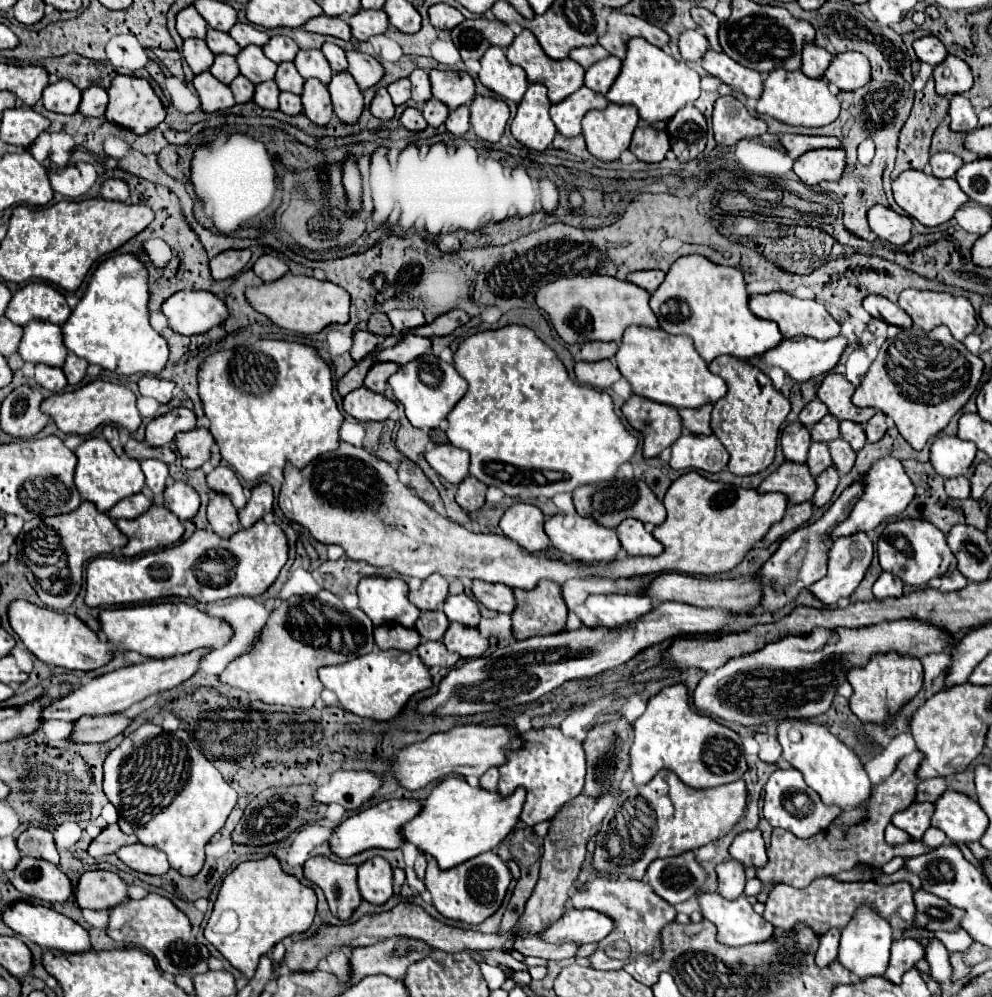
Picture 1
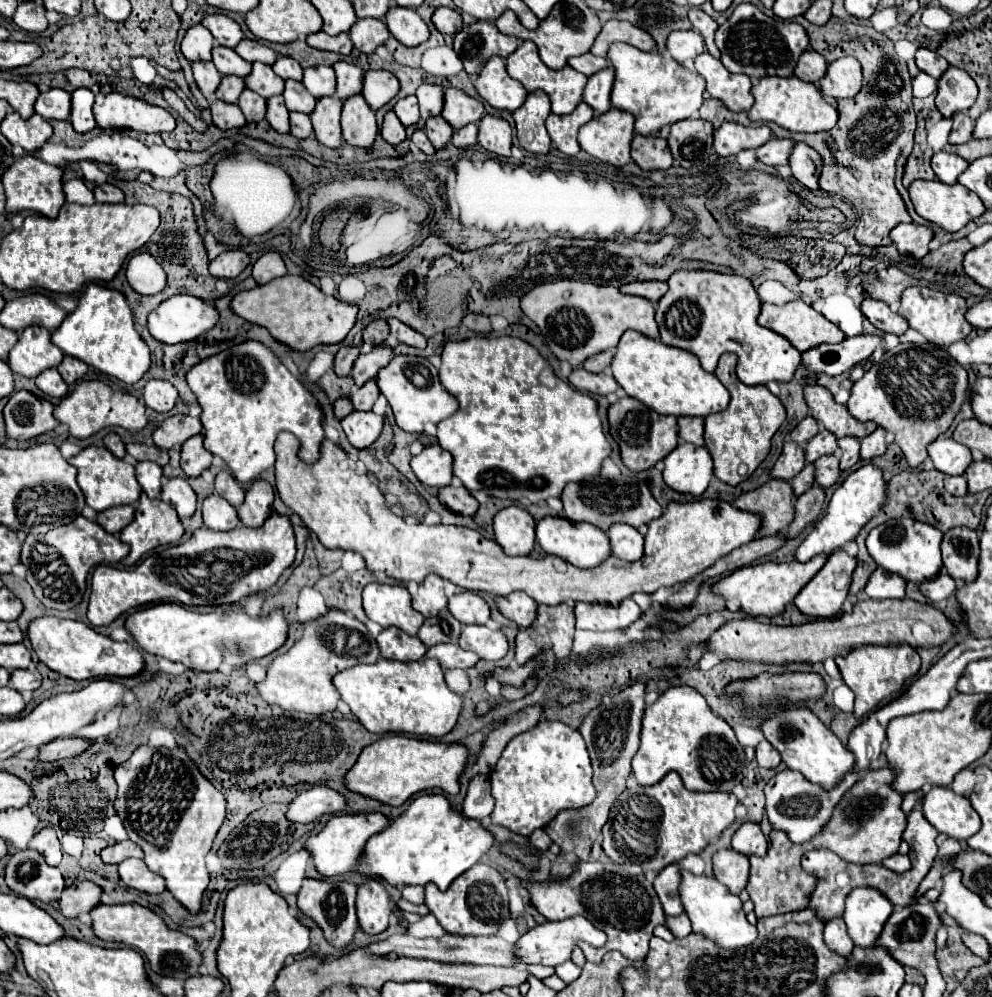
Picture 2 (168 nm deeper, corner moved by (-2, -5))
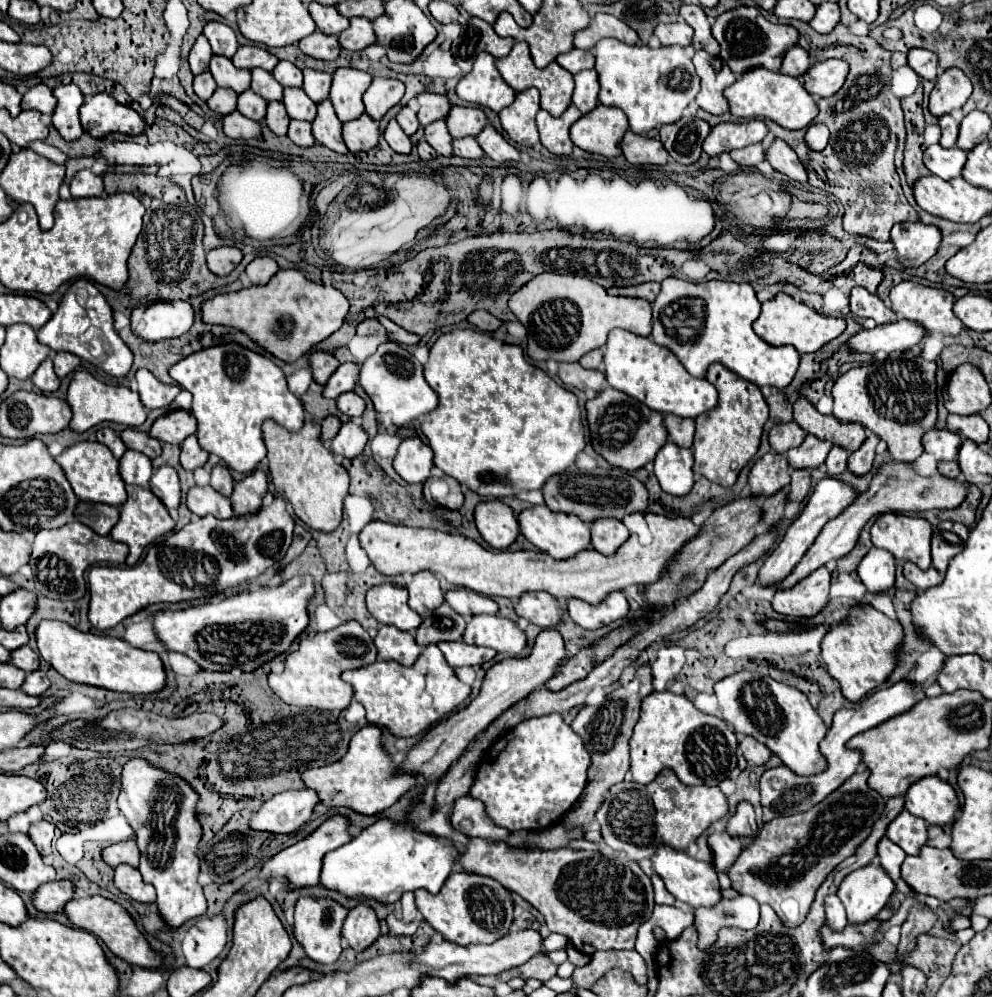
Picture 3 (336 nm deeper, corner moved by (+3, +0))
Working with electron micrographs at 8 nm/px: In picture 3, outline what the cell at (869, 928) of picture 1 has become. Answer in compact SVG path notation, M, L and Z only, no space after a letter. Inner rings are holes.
M871 862L847 874L837 890L837 896L847 910L849 924L865 924L887 904L893 890L895 884L889 874L877 862Z

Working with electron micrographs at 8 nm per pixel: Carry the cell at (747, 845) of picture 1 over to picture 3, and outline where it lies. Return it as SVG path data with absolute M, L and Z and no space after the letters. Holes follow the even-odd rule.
M741 802L737 806L735 816L729 818L727 832L737 838L755 838L757 836L757 822L755 822L755 812L749 802Z

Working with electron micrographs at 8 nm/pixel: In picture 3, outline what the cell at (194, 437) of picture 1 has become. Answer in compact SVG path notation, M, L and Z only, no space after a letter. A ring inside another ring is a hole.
M189 436L181 444L181 466L185 470L195 470L207 462L207 452L199 446L195 436Z

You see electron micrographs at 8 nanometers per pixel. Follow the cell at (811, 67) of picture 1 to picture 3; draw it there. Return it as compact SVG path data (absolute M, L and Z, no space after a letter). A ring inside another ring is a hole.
M795 46L793 50L789 50L783 56L783 64L781 64L781 74L793 76L793 78L803 78L803 74L811 68L811 58L809 52L801 46Z

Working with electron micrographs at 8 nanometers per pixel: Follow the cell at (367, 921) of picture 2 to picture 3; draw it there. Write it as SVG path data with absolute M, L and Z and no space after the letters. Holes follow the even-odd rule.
M361 900L353 910L349 910L343 922L343 936L347 938L353 950L361 952L369 944L373 944L379 938L379 934L381 926L375 910L365 900Z

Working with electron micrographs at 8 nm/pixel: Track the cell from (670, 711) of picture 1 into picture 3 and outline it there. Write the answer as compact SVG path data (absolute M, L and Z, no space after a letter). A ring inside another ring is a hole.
M653 692L641 704L641 716L635 724L635 732L631 736L631 774L639 784L649 784L663 768L673 770L679 780L687 786L719 786L729 776L729 770L737 766L737 738L735 732L721 720L709 714L703 714L693 706L693 702L683 694Z

